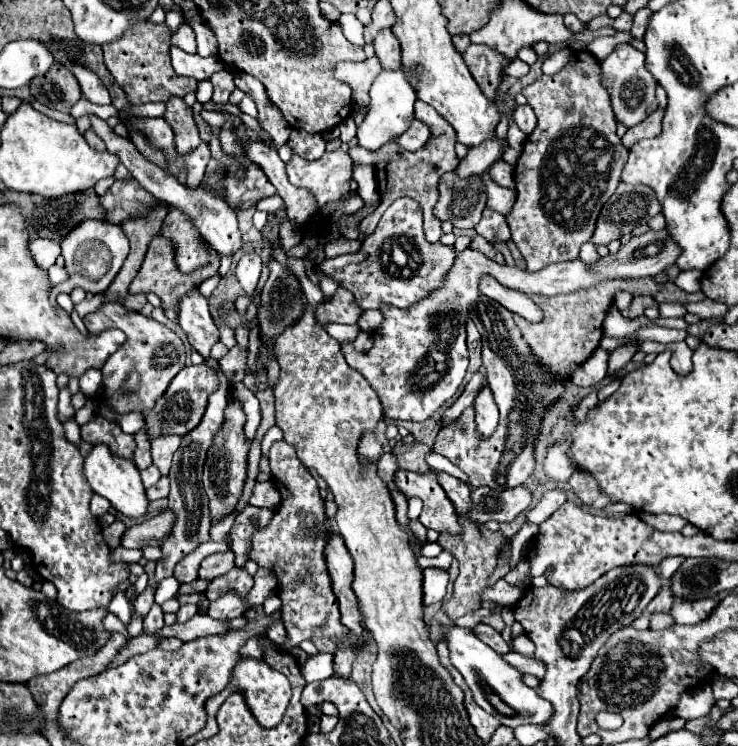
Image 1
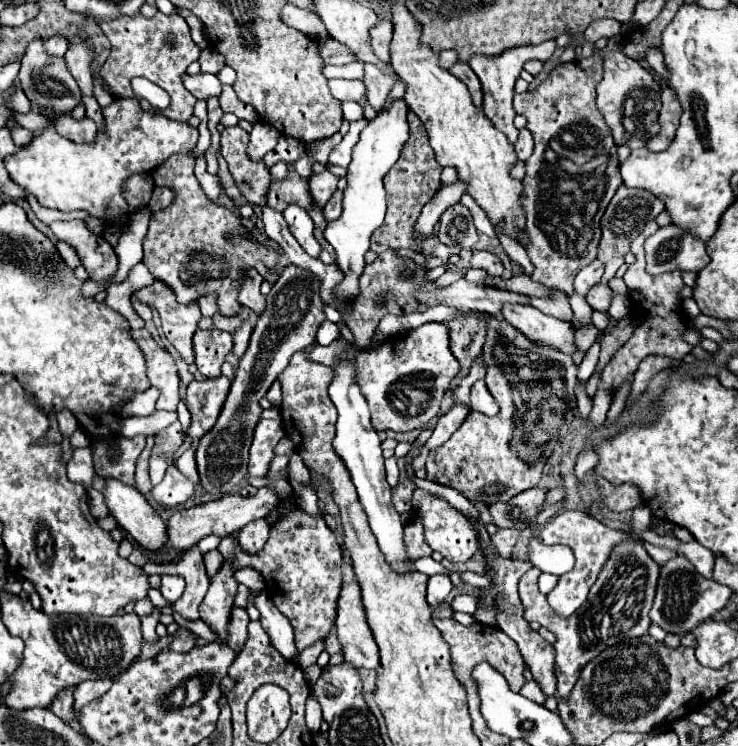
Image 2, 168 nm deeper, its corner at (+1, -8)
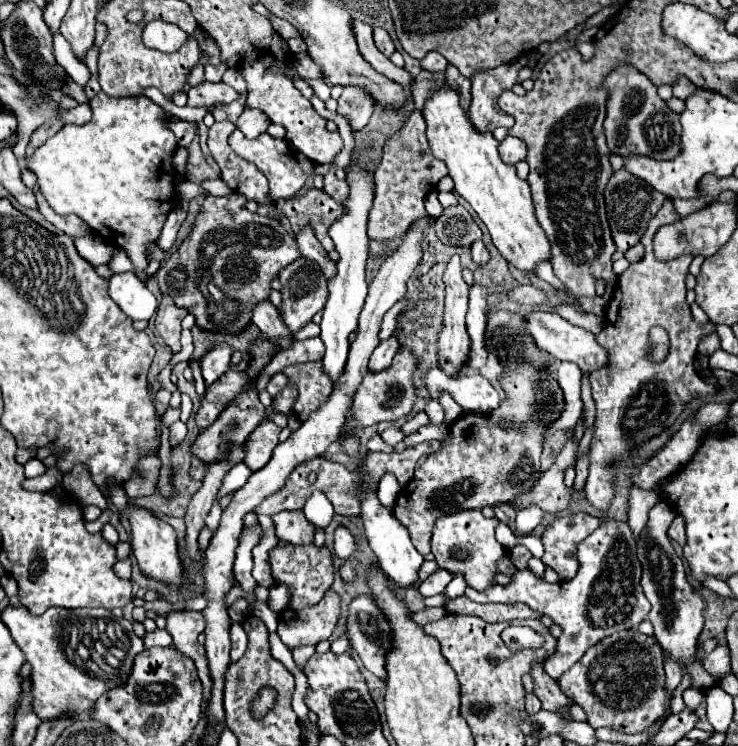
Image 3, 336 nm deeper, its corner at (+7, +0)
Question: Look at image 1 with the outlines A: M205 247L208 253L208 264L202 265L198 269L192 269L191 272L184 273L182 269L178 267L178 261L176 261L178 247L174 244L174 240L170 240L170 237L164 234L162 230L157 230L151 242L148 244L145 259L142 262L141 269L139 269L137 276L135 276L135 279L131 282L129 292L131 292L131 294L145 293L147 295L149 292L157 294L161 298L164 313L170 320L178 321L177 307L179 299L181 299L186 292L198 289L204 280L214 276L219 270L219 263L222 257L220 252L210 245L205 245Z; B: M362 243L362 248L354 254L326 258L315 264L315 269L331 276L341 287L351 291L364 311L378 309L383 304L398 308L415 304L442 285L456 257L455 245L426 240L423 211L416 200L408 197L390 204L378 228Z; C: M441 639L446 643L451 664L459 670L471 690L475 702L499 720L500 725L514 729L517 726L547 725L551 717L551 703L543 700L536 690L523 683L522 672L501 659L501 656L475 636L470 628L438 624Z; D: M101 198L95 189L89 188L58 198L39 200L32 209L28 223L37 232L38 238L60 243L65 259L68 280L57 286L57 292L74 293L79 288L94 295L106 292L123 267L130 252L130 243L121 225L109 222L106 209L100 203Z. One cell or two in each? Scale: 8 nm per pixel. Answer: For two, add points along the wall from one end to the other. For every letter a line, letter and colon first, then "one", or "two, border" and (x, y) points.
A: one
B: one
C: one
D: two, border (107, 220), (85, 219), (71, 230), (60, 243)

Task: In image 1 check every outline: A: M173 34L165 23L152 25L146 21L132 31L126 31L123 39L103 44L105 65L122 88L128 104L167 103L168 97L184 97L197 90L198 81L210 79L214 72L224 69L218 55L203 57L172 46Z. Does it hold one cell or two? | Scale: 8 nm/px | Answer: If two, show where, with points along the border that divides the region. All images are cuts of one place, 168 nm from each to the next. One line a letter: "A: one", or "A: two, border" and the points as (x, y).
A: two, border (171, 45), (169, 48), (169, 58), (172, 68), (180, 75), (187, 75), (198, 80)

